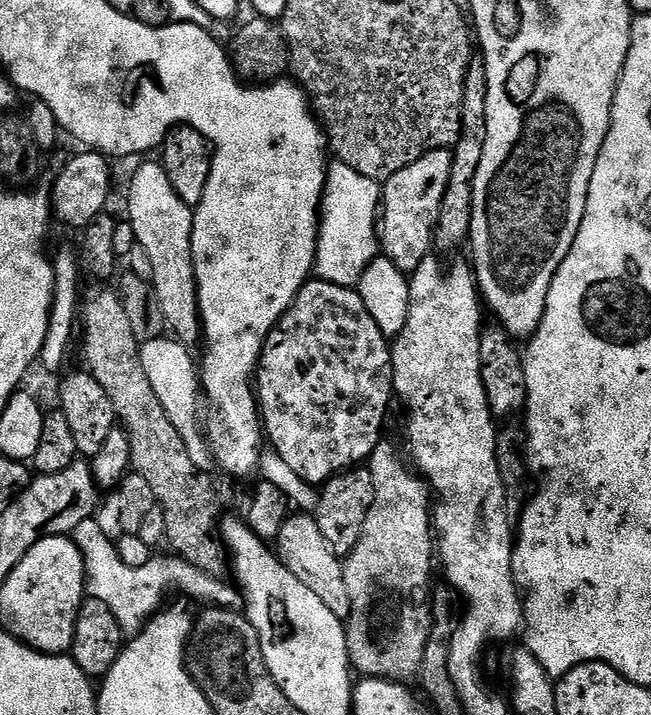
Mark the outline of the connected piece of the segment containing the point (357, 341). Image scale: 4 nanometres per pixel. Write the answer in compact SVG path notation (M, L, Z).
M319 278L309 279L307 284L303 284L294 298L294 302L282 314L282 318L274 327L272 333L266 338L264 349L260 352L260 363L257 367L254 377L254 391L258 397L258 411L262 421L262 432L270 443L271 451L277 452L302 478L306 483L313 486L323 486L328 480L332 480L341 472L346 472L350 468L363 465L372 455L372 451L382 443L380 436L384 432L384 419L388 416L388 407L394 404L394 389L392 386L392 350L390 347L389 337L378 330L378 322L370 318L370 310L362 302L359 291L356 288L343 288L337 284L331 284Z

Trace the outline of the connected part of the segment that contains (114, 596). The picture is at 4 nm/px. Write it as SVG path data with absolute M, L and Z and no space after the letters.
M93 518L82 522L82 526L75 528L70 535L84 559L87 595L93 600L106 602L106 606L110 606L110 614L118 618L118 626L124 631L125 637L137 636L144 629L145 623L161 611L165 603L164 595L171 588L176 592L184 591L186 595L201 600L201 605L204 606L243 609L244 598L235 587L227 588L224 580L215 580L212 576L202 574L181 556L172 554L167 560L166 557L157 555L141 568L126 566L126 562L118 558L113 537L110 538L104 533L104 528L98 521L99 519Z

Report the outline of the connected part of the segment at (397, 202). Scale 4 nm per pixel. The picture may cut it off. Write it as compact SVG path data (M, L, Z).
M449 149L430 150L422 154L418 162L410 162L410 166L402 166L398 174L383 181L378 213L378 248L386 259L394 262L394 266L398 266L398 270L402 270L405 274L418 270L418 266L422 266L424 259L433 251L436 223L438 214L442 210L442 194L446 194L446 182L450 182L451 165L452 153Z

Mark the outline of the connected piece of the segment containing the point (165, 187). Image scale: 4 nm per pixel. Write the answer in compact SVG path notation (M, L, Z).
M163 163L144 164L132 176L128 184L127 223L132 224L136 244L146 250L154 278L150 282L151 295L162 310L167 331L181 344L195 345L202 336L198 290L194 278L192 257L193 205L182 202L166 178Z

